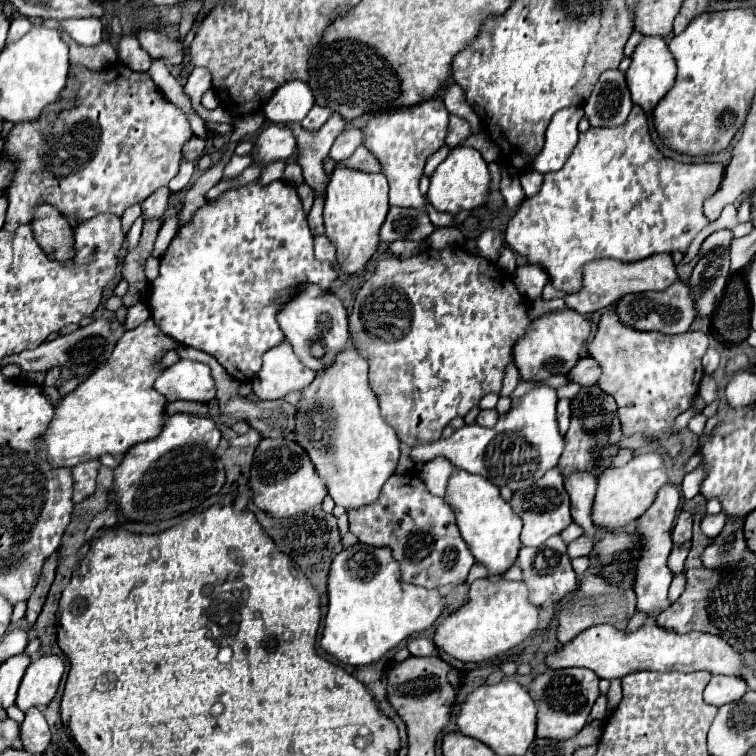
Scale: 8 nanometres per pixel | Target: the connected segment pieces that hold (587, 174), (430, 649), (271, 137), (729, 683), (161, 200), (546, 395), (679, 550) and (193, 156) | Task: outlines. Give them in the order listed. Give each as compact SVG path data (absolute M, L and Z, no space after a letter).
M633 106L633 110L631 110L631 114L629 114L625 124L621 124L617 128L589 128L587 132L579 134L579 142L577 142L573 154L569 156L569 160L565 162L565 166L561 170L557 170L557 172L545 174L545 180L543 180L543 186L541 186L539 194L535 194L533 198L525 198L525 202L519 208L519 212L511 218L509 232L507 232L509 234L507 242L509 242L511 250L521 254L529 264L543 268L549 274L549 280L553 282L553 286L557 290L563 290L567 294L575 294L575 292L579 292L583 288L583 266L587 262L603 260L603 258L613 258L613 260L619 260L619 262L627 264L627 262L645 260L645 258L649 258L653 254L673 254L673 252L681 252L685 256L687 250L689 250L689 244L693 242L693 238L705 226L711 224L707 220L707 216L703 214L703 204L705 204L707 196L713 196L719 190L719 184L723 182L723 172L725 172L725 164L719 164L719 162L677 162L677 160L665 158L655 148L655 144L651 140L645 112L639 106Z
M415 638L415 640L409 642L407 648L413 656L433 656L435 650L437 650L437 646L427 638Z
M281 126L279 130L263 130L255 142L255 162L269 164L279 158L289 158L297 150L297 140L291 126Z
M713 676L705 686L703 698L707 704L721 708L723 704L739 700L747 692L747 684L737 676Z
M167 186L155 190L147 200L143 200L143 216L145 218L161 218L171 198L171 190Z
M535 388L519 400L515 400L511 410L499 416L493 428L483 428L479 424L463 426L445 440L417 444L415 448L411 448L411 460L429 462L435 456L445 456L461 470L485 476L497 488L507 486L513 492L517 492L519 488L527 488L527 484L533 484L533 480L543 476L543 472L555 468L559 456L563 454L565 436L559 432L557 424L557 400L559 398L555 388Z
M687 542L687 544L673 544L673 550L669 554L669 568L671 568L673 574L683 570L683 562L685 562L685 558L689 554L689 548L691 548L691 542Z
M193 136L185 146L183 146L183 158L197 162L203 156L203 148L205 148L205 140Z

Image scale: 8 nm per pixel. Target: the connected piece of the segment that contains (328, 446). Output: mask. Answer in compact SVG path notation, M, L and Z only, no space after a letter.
M351 342L337 356L337 360L323 374L319 374L309 388L303 390L303 398L297 404L295 430L297 442L311 456L317 472L327 480L331 498L345 510L373 504L379 498L379 492L387 478L395 474L399 462L399 440L395 436L395 430L391 430L391 426L379 414L377 398L367 384L367 362L363 356L359 356L357 348Z

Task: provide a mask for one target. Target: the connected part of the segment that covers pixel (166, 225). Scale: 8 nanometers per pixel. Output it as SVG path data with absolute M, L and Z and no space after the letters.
M179 212L173 214L173 216L169 216L169 218L163 222L163 226L161 226L161 230L159 230L159 236L157 236L157 242L155 242L155 248L153 248L153 254L155 254L155 252L161 254L161 252L169 246L171 238L177 234L177 228L179 228Z

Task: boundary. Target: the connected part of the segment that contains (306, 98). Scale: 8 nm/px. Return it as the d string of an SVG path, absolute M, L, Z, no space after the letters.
M293 80L283 84L275 96L263 108L265 118L291 118L293 122L301 122L307 112L313 108L313 92L305 82Z

